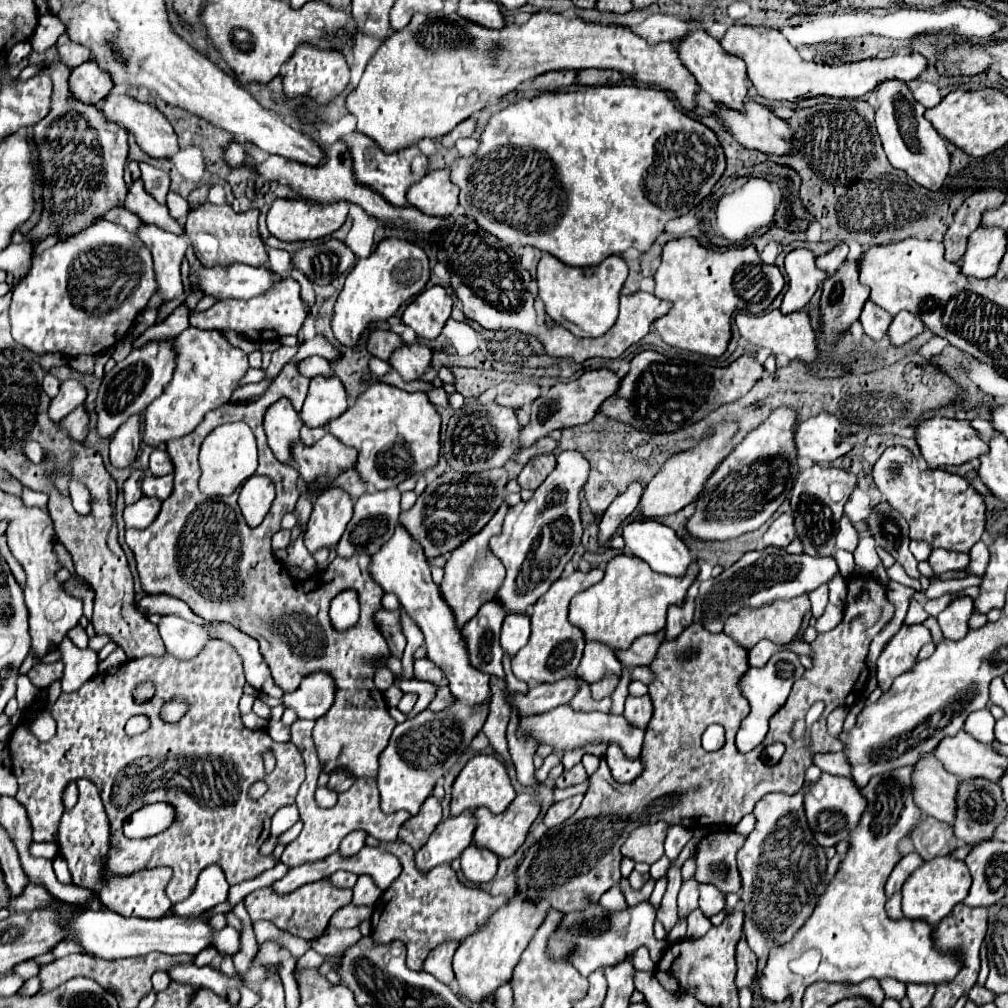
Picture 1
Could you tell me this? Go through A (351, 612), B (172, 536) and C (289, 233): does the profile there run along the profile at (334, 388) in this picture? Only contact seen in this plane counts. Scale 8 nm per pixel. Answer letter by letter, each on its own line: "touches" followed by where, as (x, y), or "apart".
A: apart
B: touches (305, 396)
C: apart

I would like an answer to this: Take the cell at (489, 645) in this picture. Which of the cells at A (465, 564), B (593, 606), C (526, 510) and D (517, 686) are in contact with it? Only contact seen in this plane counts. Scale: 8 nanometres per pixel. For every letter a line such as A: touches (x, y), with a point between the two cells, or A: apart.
A: touches (477, 612)
B: apart
C: touches (501, 605)
D: touches (502, 667)

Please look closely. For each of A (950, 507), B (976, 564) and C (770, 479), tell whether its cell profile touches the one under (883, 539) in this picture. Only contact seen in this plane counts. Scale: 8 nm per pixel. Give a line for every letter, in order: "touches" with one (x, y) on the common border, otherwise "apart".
A: touches (901, 517)
B: apart
C: apart

